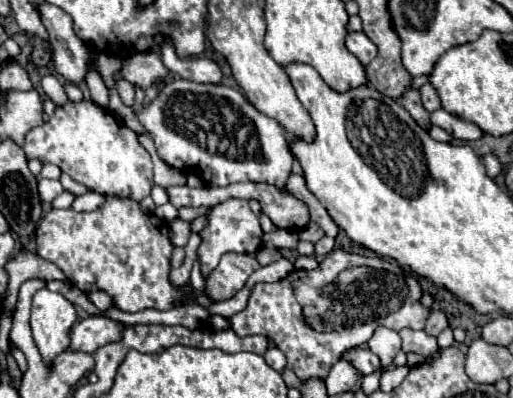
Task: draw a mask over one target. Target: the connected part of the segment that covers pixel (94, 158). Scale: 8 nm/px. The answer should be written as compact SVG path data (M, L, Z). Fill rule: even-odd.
M69 101L65 107L57 107L47 123L27 133L23 151L27 159L53 163L71 179L101 195L141 201L153 189L153 163L149 153L137 141L137 135L119 123L109 111L91 101Z

